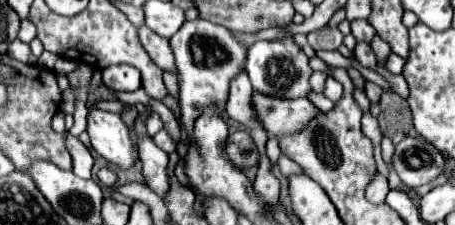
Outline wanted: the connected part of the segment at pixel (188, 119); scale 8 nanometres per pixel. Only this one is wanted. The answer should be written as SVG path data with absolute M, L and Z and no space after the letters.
M205 19L185 21L181 29L171 37L171 49L175 55L175 67L179 77L179 107L181 107L181 127L187 131L189 141L193 141L193 121L201 111L213 101L225 107L229 81L243 69L245 47L239 45L229 29L213 25Z

